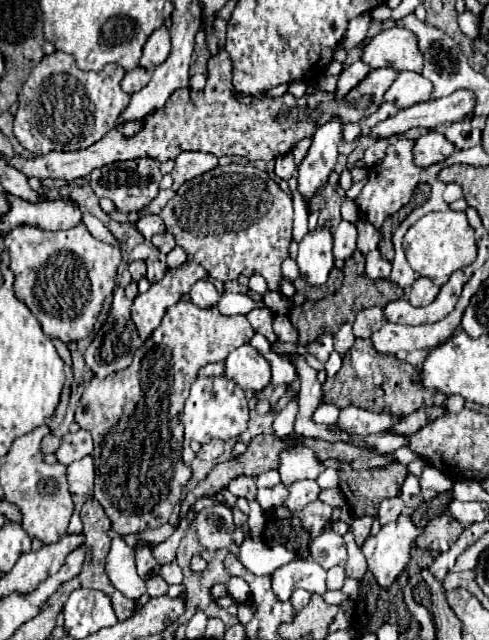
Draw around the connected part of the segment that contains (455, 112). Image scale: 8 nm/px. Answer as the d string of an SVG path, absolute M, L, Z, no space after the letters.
M467 90L453 92L447 98L431 98L427 102L419 102L411 108L399 110L395 116L377 122L369 136L371 138L395 138L411 128L427 128L437 130L439 126L447 122L459 122L463 118L469 118L473 108L473 96Z

